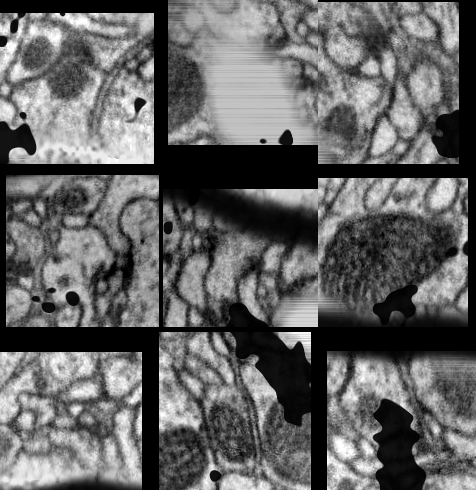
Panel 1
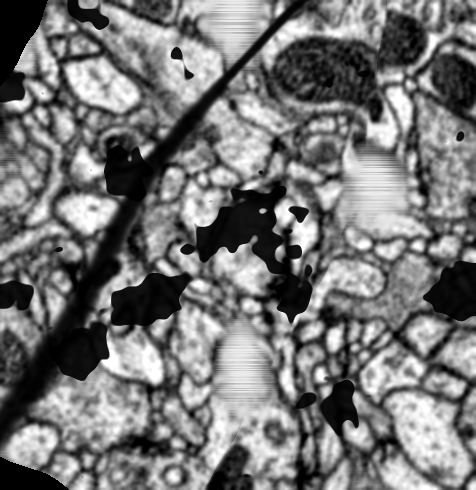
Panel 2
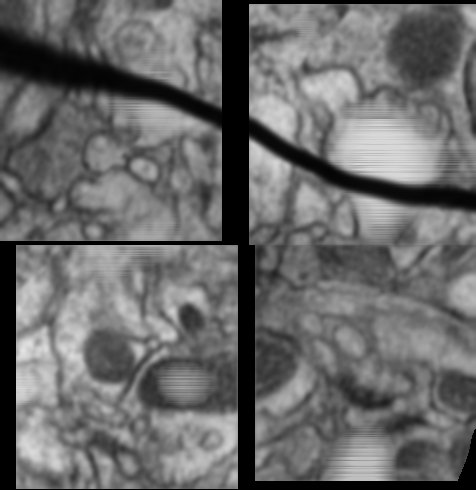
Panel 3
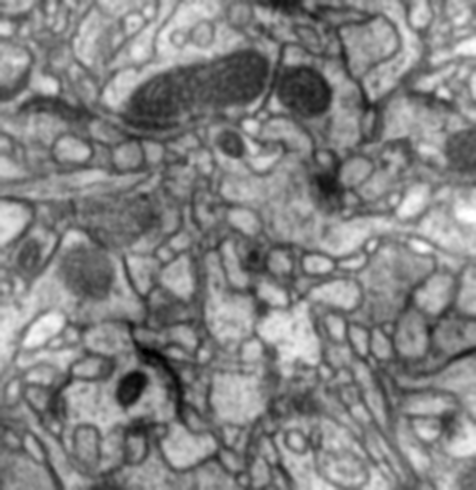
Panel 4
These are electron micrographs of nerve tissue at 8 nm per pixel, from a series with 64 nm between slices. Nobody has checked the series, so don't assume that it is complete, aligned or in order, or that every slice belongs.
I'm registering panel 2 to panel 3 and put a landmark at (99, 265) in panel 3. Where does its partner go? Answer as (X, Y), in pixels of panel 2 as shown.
(449, 179)

